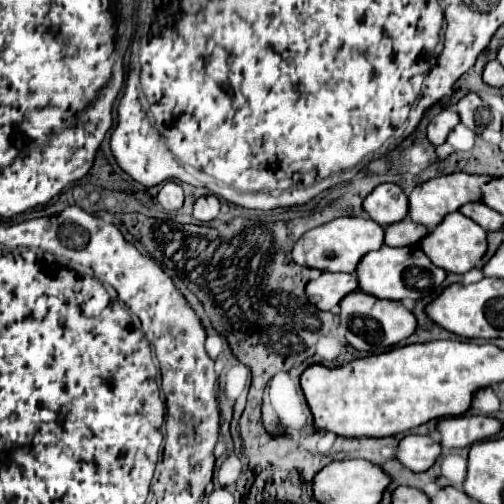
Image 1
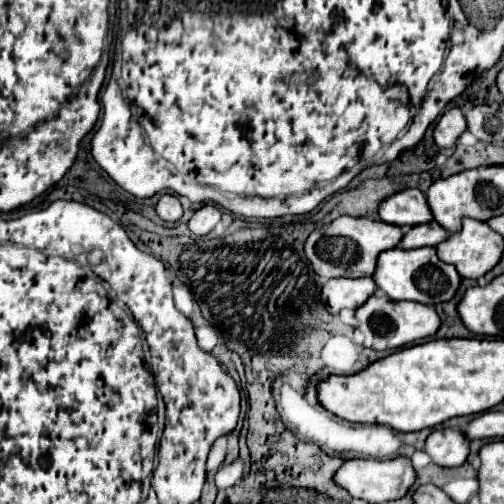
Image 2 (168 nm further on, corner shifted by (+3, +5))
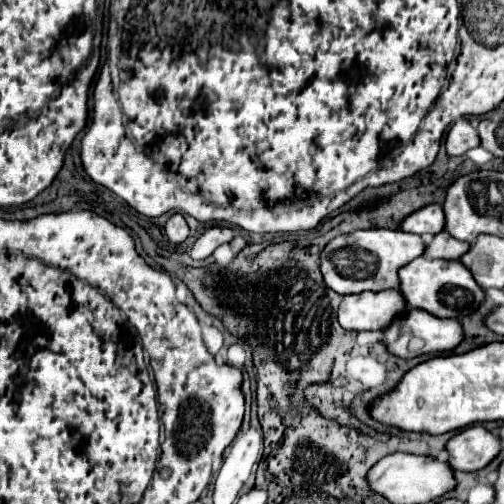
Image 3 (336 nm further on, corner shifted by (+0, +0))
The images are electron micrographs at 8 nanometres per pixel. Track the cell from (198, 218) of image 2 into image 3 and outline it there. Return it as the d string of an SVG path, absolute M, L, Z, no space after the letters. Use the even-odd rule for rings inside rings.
M222 226L208 228L194 242L194 246L190 250L190 256L192 258L198 258L198 260L208 258L222 242L230 242L232 238L234 238L234 230L232 228L222 228Z

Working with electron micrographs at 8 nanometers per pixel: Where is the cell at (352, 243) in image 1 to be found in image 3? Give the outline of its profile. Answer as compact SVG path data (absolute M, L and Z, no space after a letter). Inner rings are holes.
M388 228L356 230L332 238L320 254L320 272L328 288L338 294L358 294L364 290L388 290L398 286L398 268L422 256L424 242L418 234Z

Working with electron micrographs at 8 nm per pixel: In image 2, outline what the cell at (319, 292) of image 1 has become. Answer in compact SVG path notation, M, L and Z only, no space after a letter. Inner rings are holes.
M361 277L361 279L329 279L321 291L321 297L327 303L329 313L339 313L341 309L359 309L371 293L377 291L377 285L371 277Z

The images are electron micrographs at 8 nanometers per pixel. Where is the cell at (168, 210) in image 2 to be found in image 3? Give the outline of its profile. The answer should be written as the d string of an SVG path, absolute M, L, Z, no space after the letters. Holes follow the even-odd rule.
M172 214L168 218L168 222L164 224L164 230L166 230L166 236L172 244L180 244L188 236L188 224L186 224L182 214Z

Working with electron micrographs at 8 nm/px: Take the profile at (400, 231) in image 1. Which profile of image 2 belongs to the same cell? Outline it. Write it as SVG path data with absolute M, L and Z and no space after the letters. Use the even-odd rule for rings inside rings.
M431 221L431 223L425 223L425 225L415 225L411 227L403 241L401 241L401 247L403 249L417 249L417 247L437 247L441 241L447 241L449 233L437 223L437 221Z

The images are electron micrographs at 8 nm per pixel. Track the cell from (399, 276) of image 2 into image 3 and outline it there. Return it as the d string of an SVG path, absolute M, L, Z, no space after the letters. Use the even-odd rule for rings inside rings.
M424 256L414 258L410 264L398 270L400 292L408 308L420 308L438 318L458 318L478 308L484 298L484 290L474 282L472 274L458 260L426 260Z

